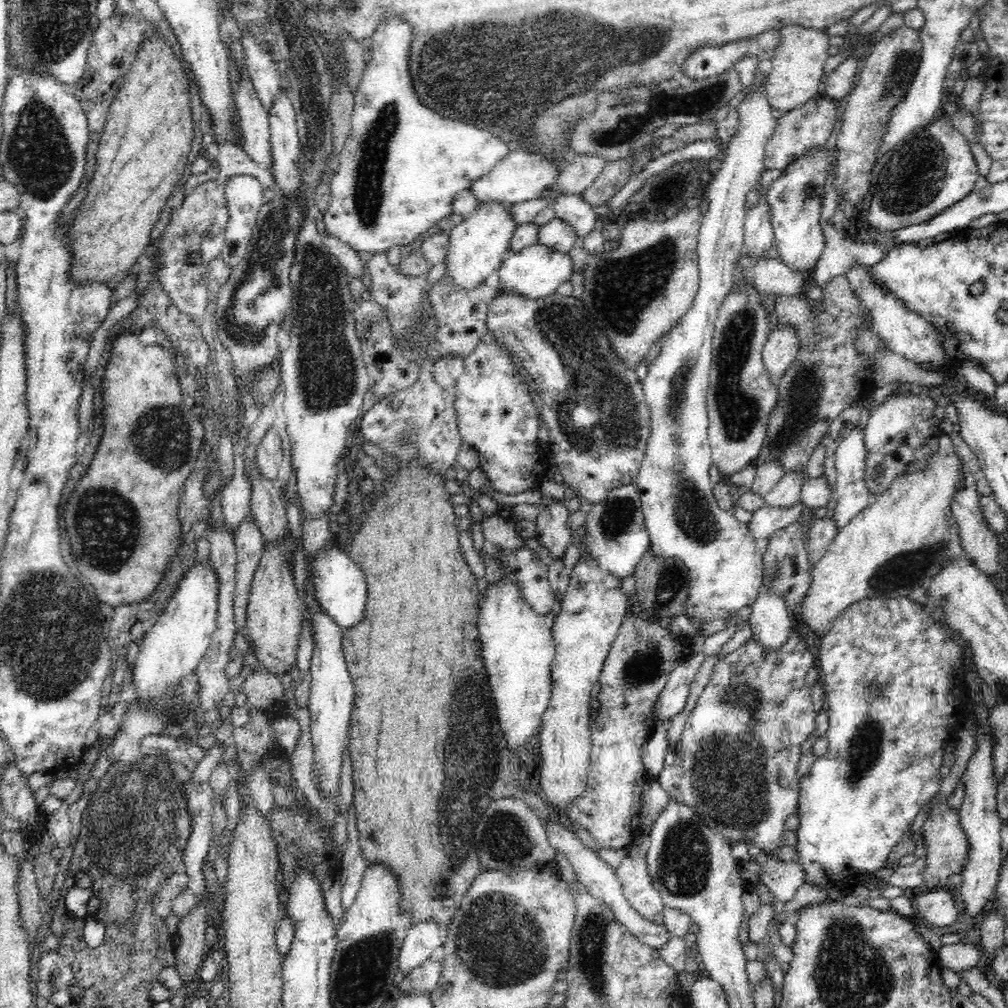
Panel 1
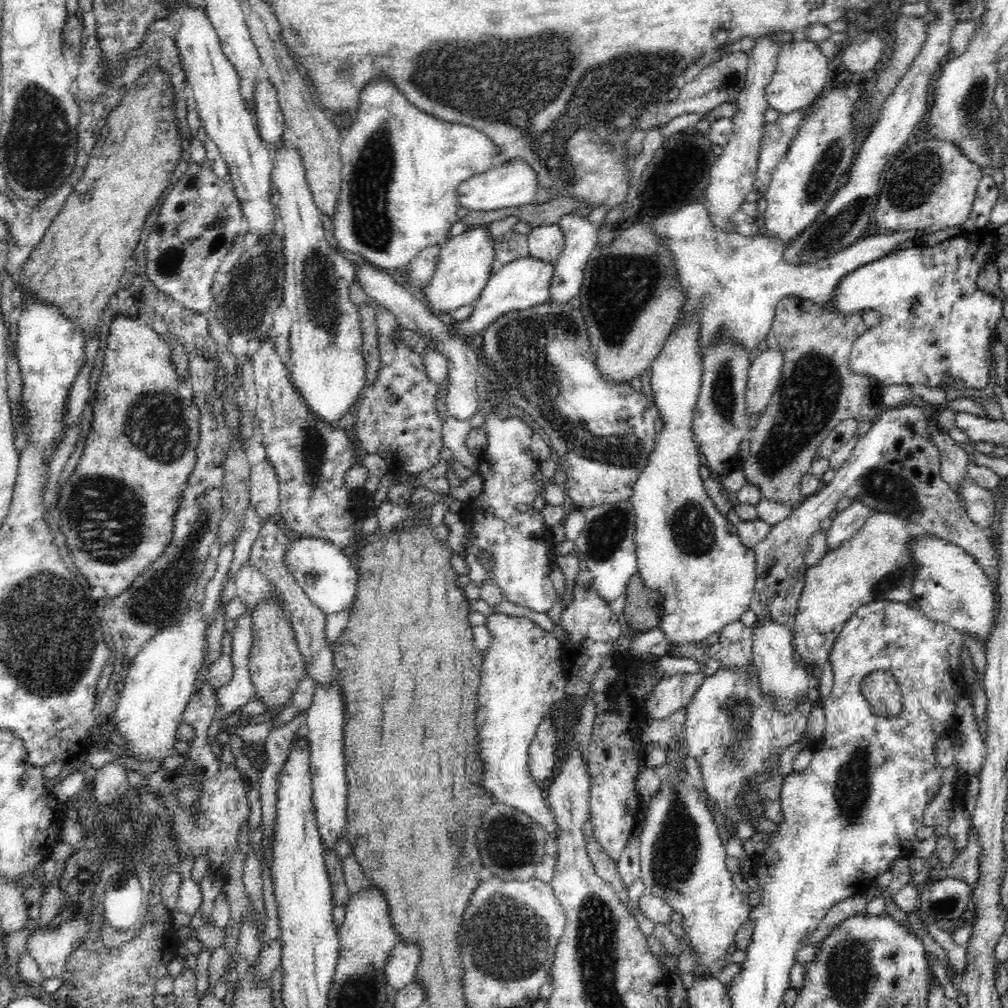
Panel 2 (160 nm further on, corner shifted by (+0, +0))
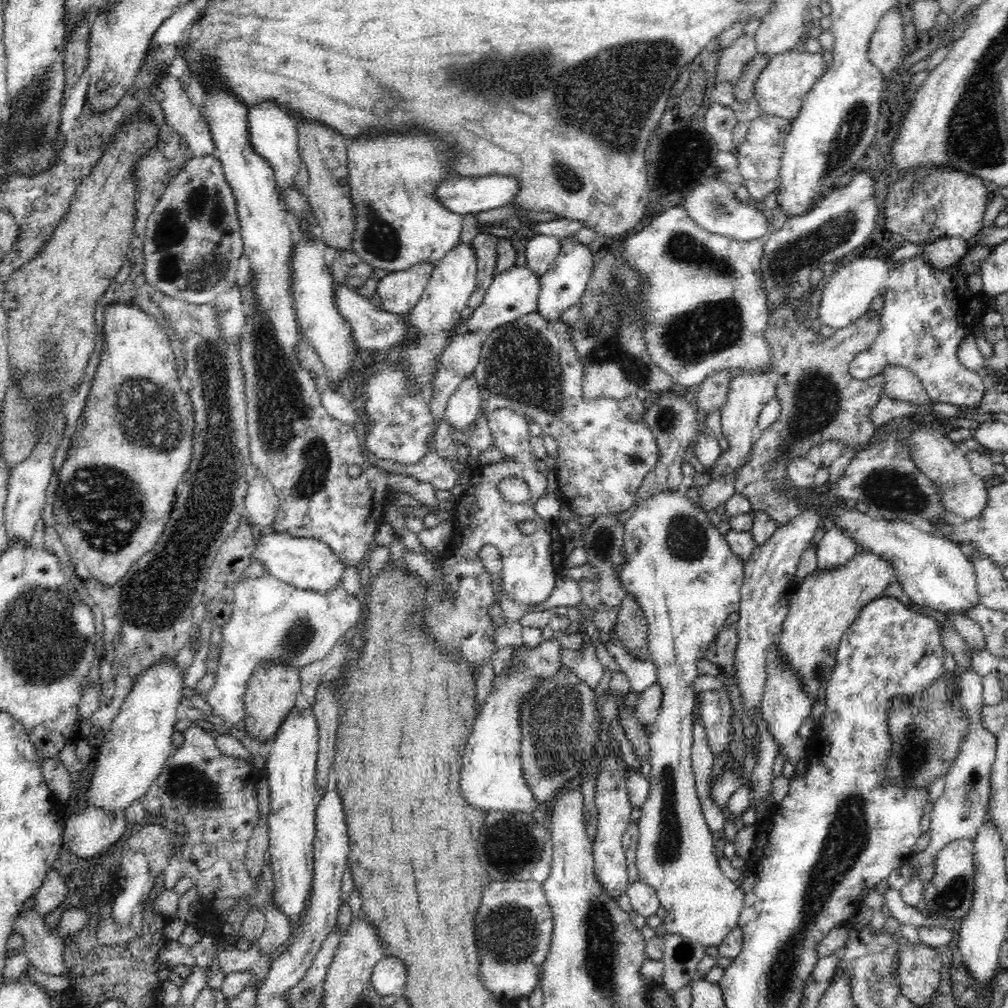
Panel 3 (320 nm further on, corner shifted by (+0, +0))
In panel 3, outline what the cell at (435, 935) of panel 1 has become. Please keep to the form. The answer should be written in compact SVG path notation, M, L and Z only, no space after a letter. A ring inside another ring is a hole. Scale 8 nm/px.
M383 956L374 966L371 983L381 996L403 996L407 981L407 967L393 956Z

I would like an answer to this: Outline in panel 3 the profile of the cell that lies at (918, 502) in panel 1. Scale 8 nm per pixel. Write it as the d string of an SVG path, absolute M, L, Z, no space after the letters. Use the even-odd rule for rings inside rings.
M863 551L858 552L851 559L851 562L842 567L816 570L807 575L791 596L788 614L784 624L782 624L781 635L777 640L777 651L781 654L783 662L798 673L806 693L815 702L818 698L818 690L822 688L822 681L830 679L834 671L836 653L844 633L854 623L866 604L880 598L878 597L880 595L884 596L882 593L890 583L896 582L896 575L896 569L890 563L872 552Z

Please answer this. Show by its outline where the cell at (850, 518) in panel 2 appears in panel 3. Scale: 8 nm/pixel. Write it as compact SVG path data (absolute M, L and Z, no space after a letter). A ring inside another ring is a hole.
M827 524L824 538L818 542L816 552L818 571L842 567L858 553L858 542L834 524Z

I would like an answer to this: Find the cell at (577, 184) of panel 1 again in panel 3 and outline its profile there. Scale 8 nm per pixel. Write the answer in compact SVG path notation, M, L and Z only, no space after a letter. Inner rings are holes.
M478 233L473 239L472 247L477 258L477 283L467 302L468 310L478 308L488 286L496 276L498 239L498 237L490 233Z

